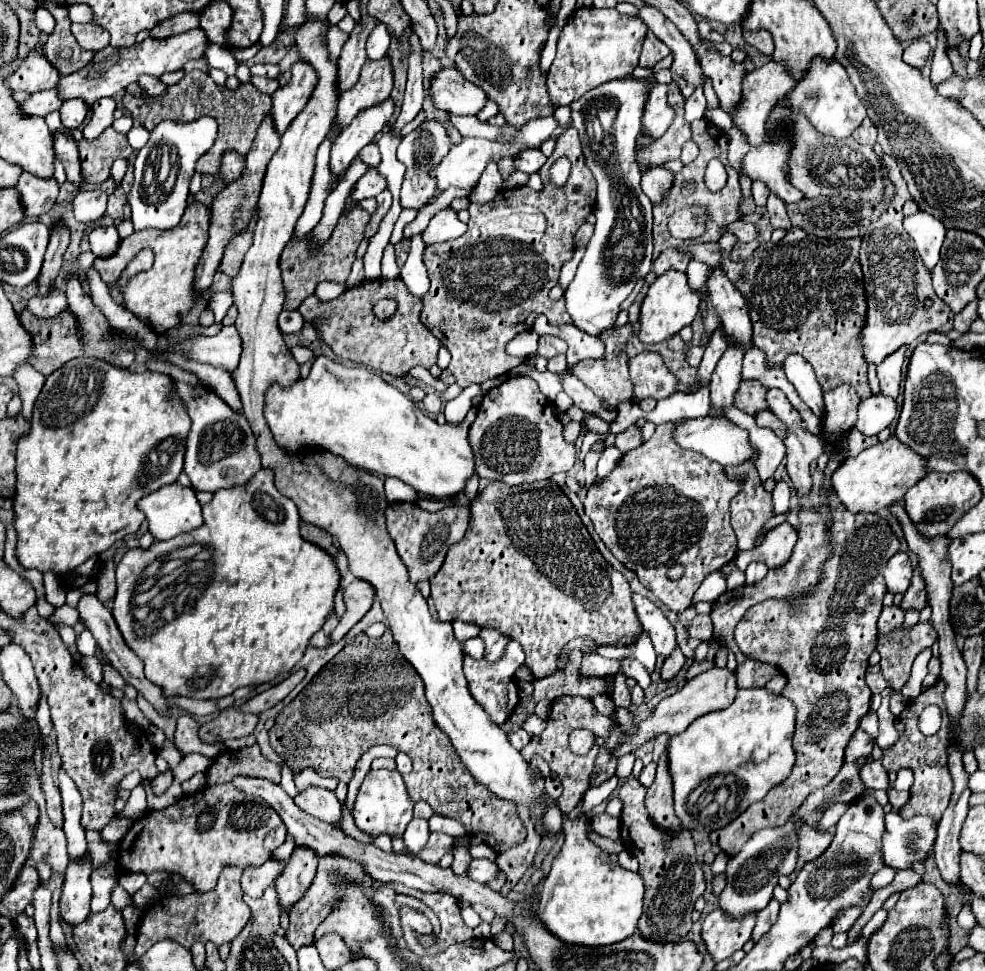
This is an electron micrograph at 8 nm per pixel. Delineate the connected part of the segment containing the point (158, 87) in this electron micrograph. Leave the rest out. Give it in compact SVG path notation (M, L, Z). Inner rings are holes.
M139 78L137 80L137 84L139 84L139 88L145 92L145 94L149 94L149 96L161 96L163 92L165 92L165 84L161 84L161 80L157 80L157 78Z

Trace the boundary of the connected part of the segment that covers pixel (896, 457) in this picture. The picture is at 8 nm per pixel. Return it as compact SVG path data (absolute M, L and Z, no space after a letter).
M891 436L887 442L879 442L855 458L847 458L831 474L831 490L849 512L877 512L899 502L905 492L925 476L925 462L923 456L917 456L911 448Z

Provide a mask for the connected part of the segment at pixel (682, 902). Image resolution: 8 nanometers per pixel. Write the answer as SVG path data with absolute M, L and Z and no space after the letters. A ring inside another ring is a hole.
M637 778L625 780L619 790L619 798L623 800L621 840L625 850L639 860L639 874L645 884L643 916L639 918L637 932L645 940L679 942L691 932L693 904L705 890L705 878L701 866L695 860L695 844L691 832L679 830L679 834L667 836L655 828L643 804L645 788L637 782Z

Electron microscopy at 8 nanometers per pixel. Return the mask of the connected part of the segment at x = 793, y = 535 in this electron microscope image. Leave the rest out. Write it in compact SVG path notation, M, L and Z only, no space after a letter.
M783 522L765 536L765 542L759 548L753 548L751 552L737 552L735 564L743 572L747 564L755 560L765 562L769 568L783 566L789 560L795 542L797 542L797 530L789 522Z

